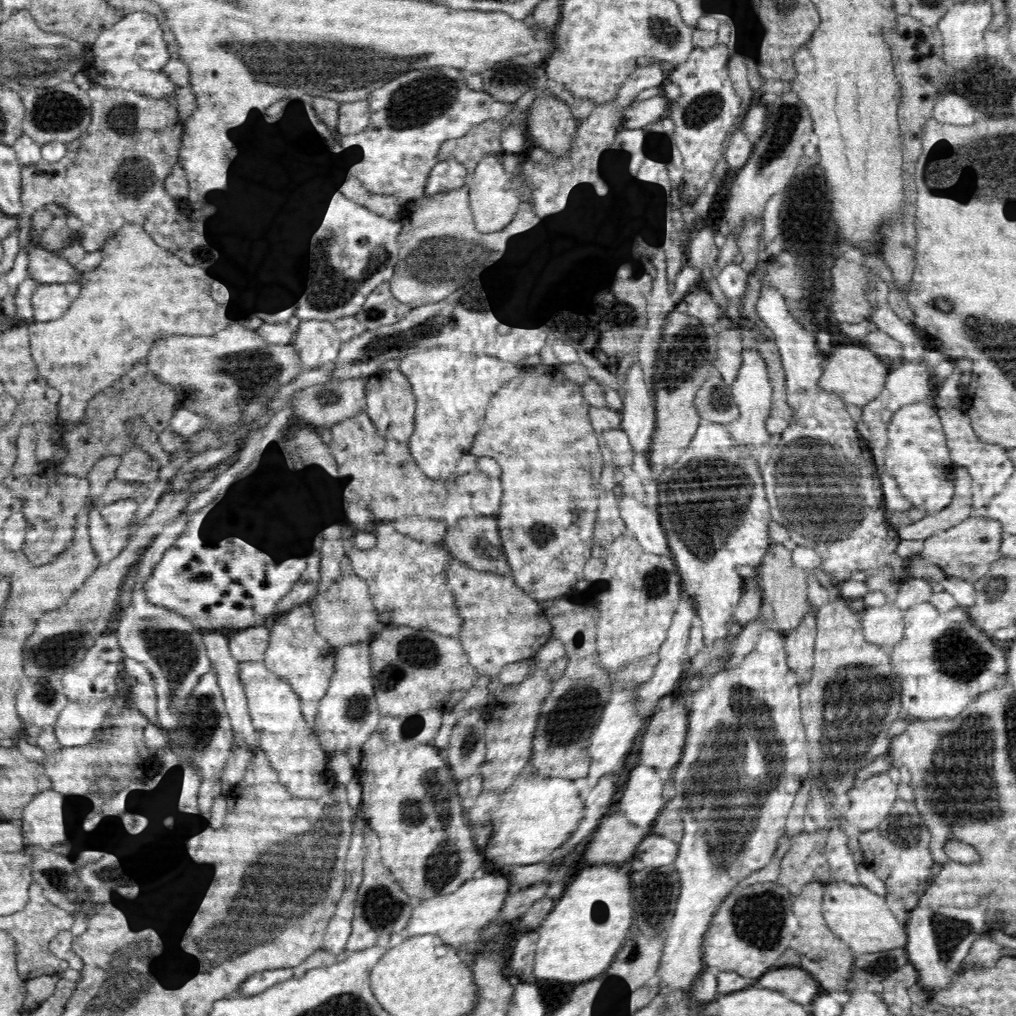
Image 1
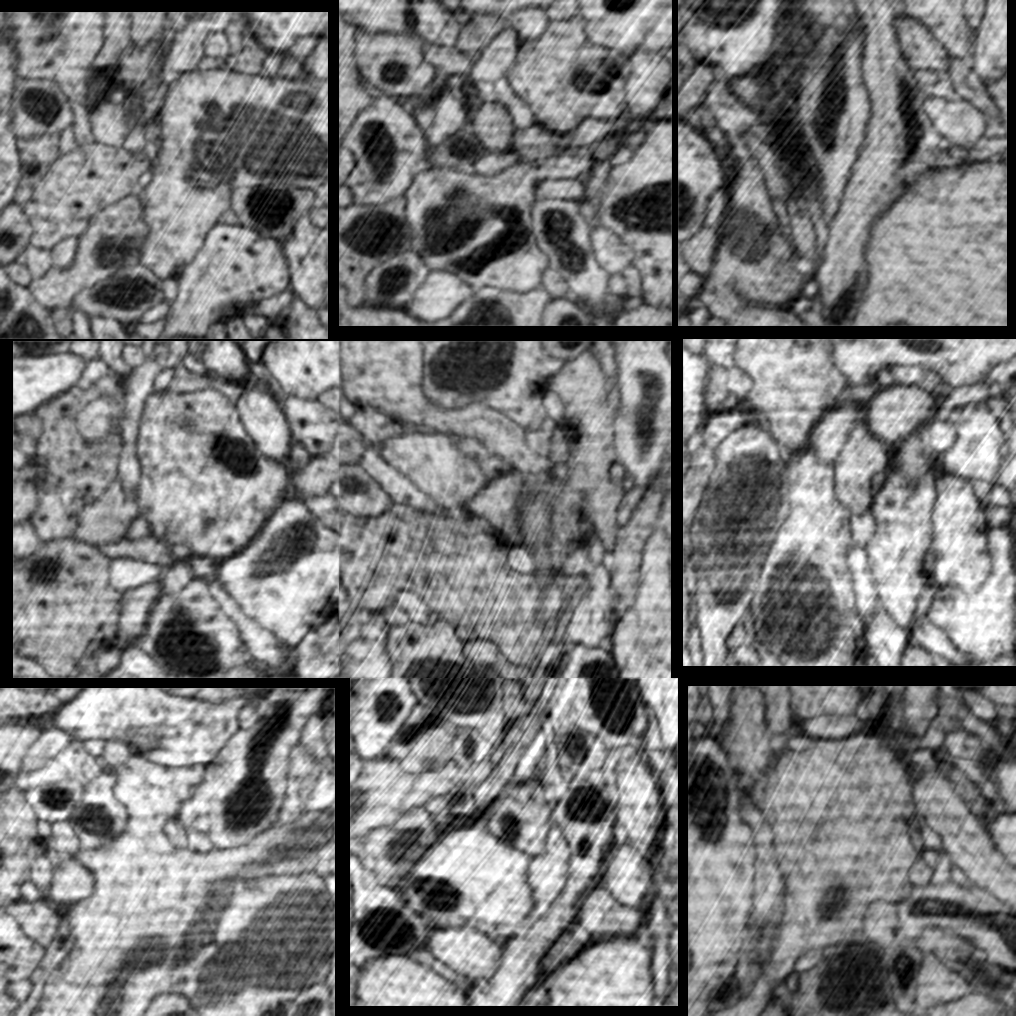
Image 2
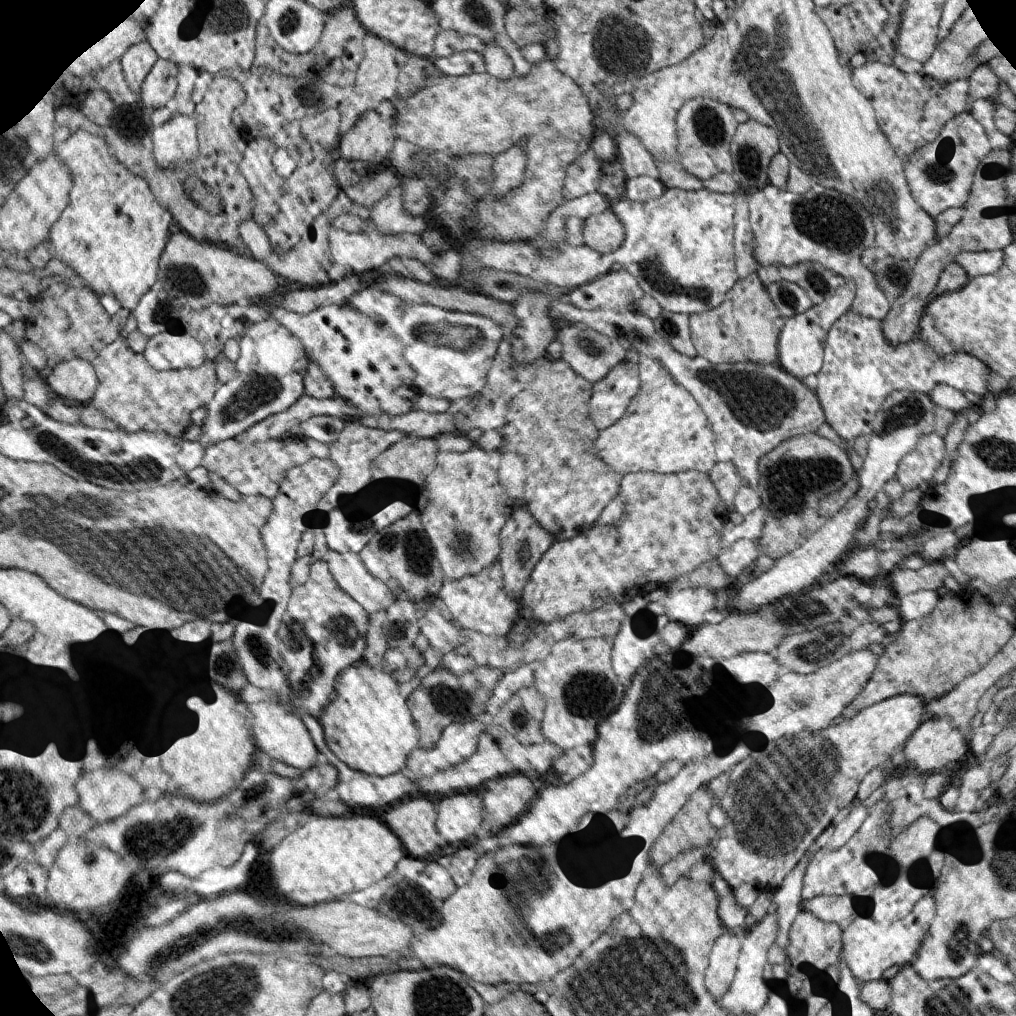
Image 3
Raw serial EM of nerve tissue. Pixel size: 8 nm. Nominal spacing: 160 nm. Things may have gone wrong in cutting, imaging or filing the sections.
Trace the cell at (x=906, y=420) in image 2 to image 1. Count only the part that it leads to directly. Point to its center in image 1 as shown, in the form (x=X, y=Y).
(x=857, y=375)

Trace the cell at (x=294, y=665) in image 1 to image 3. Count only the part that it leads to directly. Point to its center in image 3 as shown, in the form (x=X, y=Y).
(x=358, y=446)

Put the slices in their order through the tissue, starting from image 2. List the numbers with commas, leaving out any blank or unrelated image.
2, 3, 1

